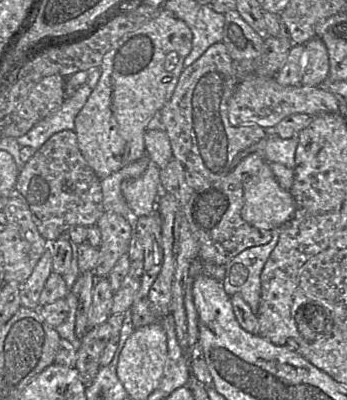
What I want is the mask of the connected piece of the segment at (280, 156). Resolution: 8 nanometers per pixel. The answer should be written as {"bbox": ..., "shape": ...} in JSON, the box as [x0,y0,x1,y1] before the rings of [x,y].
{"bbox":[232,135,298,169],"shape":[[[268,135],[252,146],[241,152],[234,160],[232,169],[235,168],[242,158],[253,153],[261,155],[266,163],[279,163],[286,167],[294,167],[294,147],[298,142],[297,137],[283,139],[277,135]]]}

